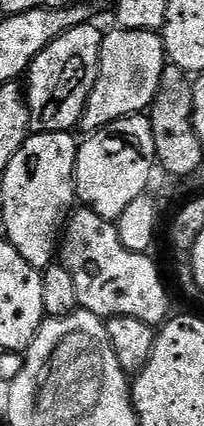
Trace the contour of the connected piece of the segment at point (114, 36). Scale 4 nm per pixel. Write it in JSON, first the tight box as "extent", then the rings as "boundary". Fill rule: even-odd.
{"extent":[78,26,169,134],"boundary":[[[118,26],[112,29],[112,32],[103,32],[97,82],[89,94],[83,117],[78,123],[78,127],[84,128],[84,133],[87,134],[127,116],[146,113],[157,94],[157,86],[161,86],[161,74],[169,63],[167,51],[163,49],[163,37],[159,32],[125,30]]]}

